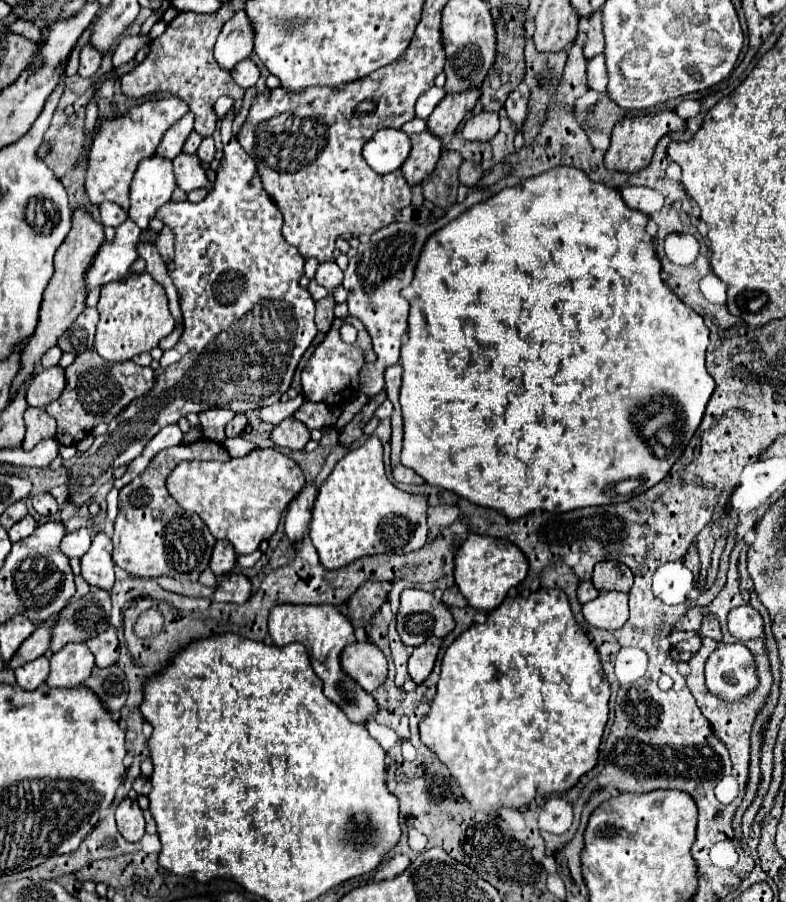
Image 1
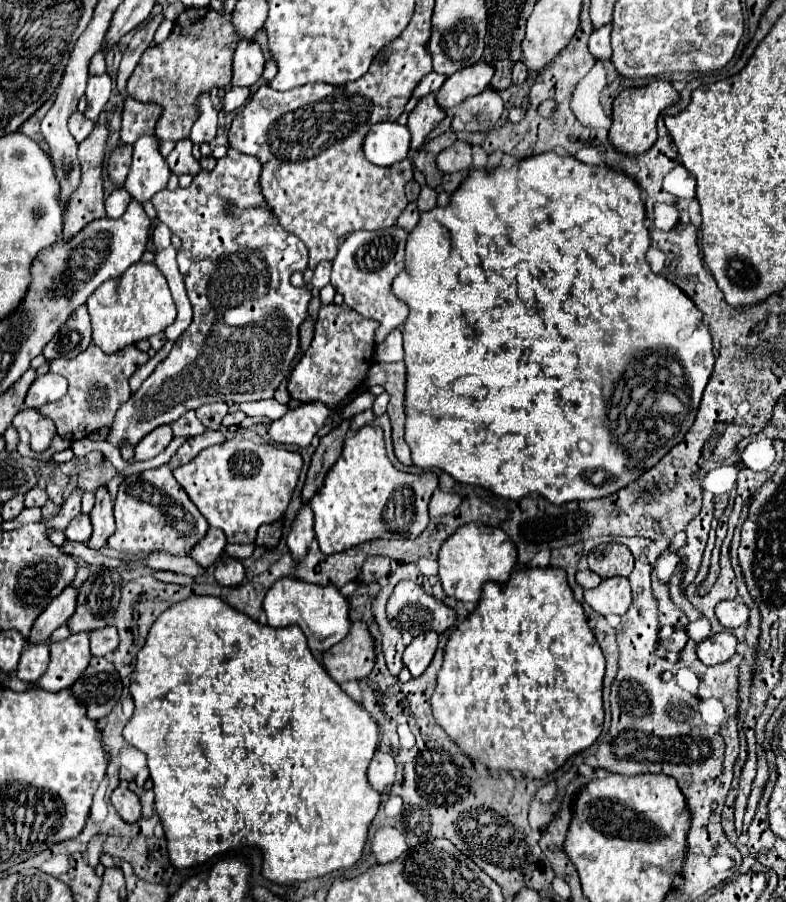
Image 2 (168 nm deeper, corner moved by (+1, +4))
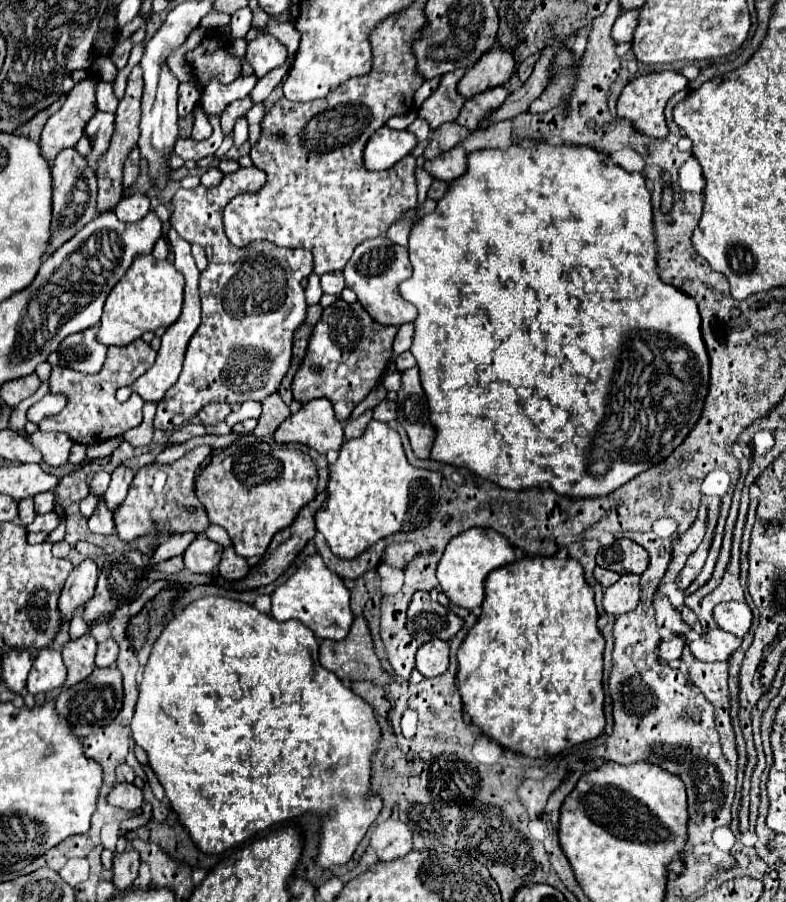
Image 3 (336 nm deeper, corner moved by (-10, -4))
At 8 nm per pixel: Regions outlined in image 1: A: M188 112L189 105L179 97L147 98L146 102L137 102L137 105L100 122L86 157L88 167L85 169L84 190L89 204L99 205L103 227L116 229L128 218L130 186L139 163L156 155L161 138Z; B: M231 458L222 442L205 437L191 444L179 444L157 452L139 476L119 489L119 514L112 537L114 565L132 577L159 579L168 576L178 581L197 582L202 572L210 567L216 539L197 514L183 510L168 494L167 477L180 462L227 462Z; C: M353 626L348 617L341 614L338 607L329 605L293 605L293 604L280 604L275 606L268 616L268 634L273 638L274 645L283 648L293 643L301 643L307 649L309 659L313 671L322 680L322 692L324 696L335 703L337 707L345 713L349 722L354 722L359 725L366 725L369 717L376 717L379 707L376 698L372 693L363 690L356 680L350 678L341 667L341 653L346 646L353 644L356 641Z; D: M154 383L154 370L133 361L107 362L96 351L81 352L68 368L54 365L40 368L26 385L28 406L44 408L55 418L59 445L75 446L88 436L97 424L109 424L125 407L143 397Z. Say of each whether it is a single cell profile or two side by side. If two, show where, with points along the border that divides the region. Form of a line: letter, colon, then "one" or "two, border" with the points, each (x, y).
A: two, border (99, 205), (108, 200), (113, 201), (127, 211)
B: one
C: one
D: two, border (64, 368), (64, 388), (58, 397), (44, 409)

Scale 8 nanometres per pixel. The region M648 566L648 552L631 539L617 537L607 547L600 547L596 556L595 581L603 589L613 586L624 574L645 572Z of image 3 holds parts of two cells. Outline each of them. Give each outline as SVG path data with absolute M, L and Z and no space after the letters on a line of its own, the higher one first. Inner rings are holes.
M617 537L610 546L600 547L596 556L596 566L620 576L641 575L648 566L648 552L631 539Z
M596 566L594 570L594 578L603 589L606 589L609 588L609 586L613 586L615 582L618 582L620 575L614 573L613 571L606 570L606 568Z

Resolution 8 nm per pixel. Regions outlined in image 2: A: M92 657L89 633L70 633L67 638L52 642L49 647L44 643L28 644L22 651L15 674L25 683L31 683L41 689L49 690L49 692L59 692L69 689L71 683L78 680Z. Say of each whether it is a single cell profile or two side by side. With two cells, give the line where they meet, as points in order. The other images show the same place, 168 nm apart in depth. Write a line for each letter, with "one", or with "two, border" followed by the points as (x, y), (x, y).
A: two, border (49, 647), (47, 668), (35, 684)

